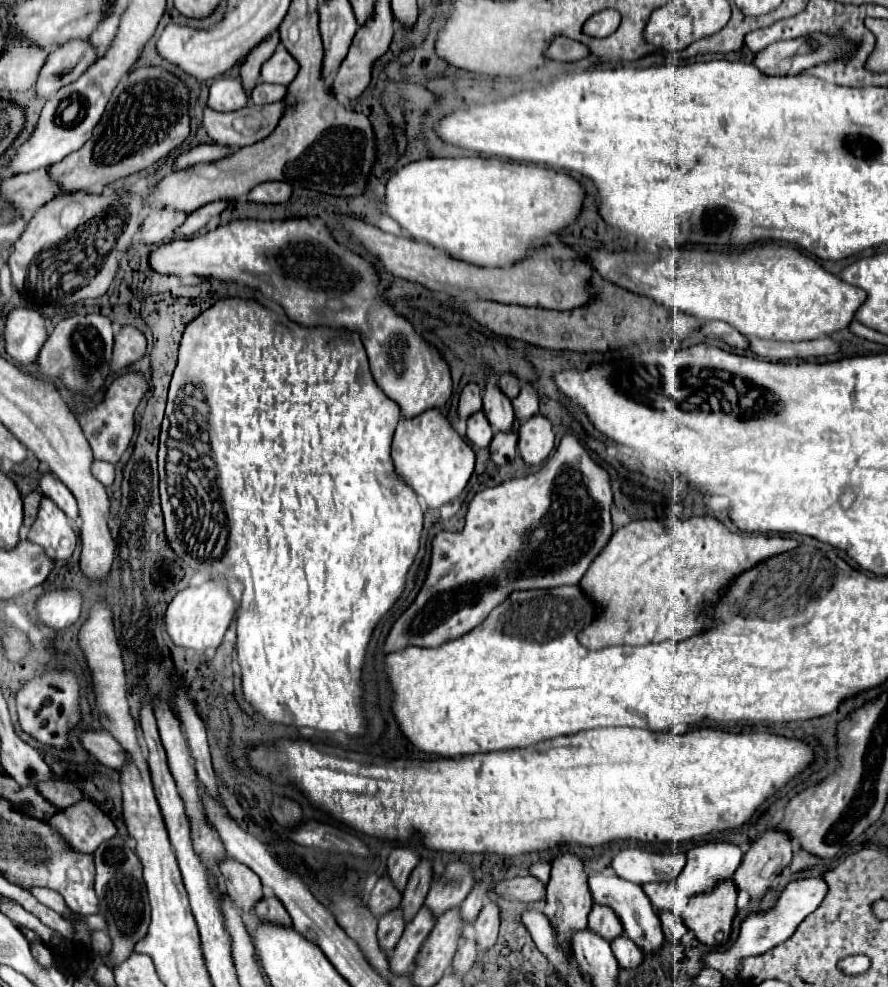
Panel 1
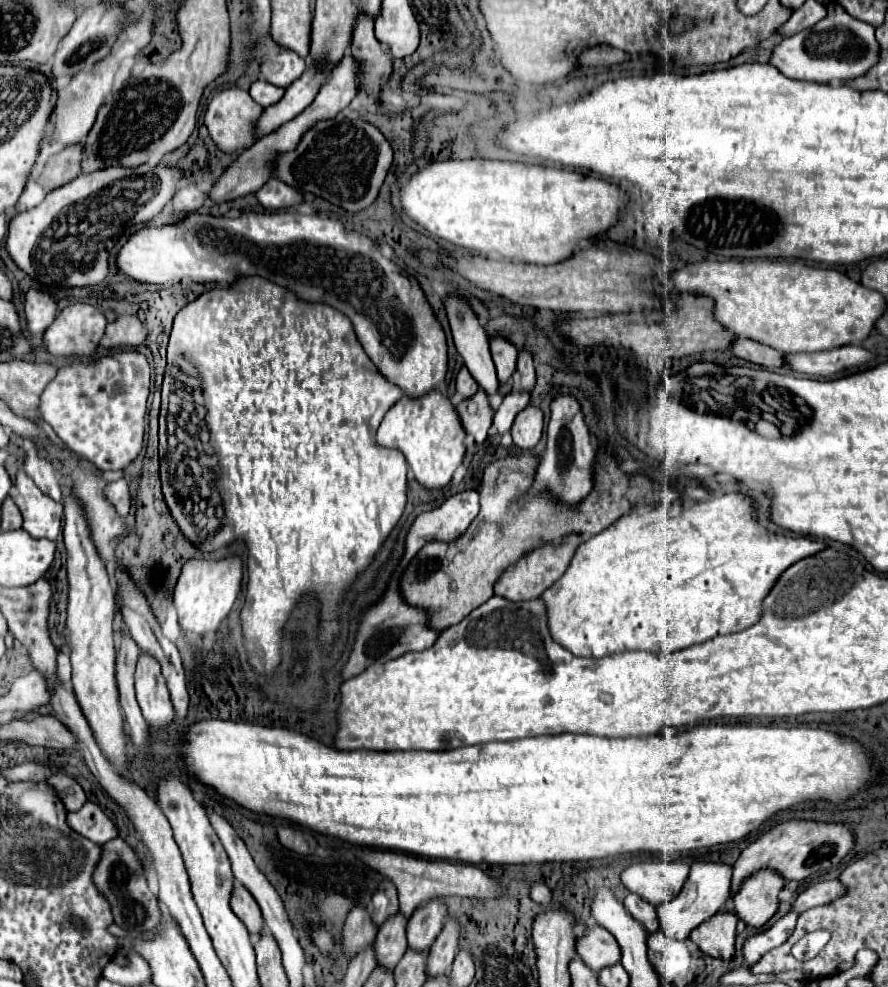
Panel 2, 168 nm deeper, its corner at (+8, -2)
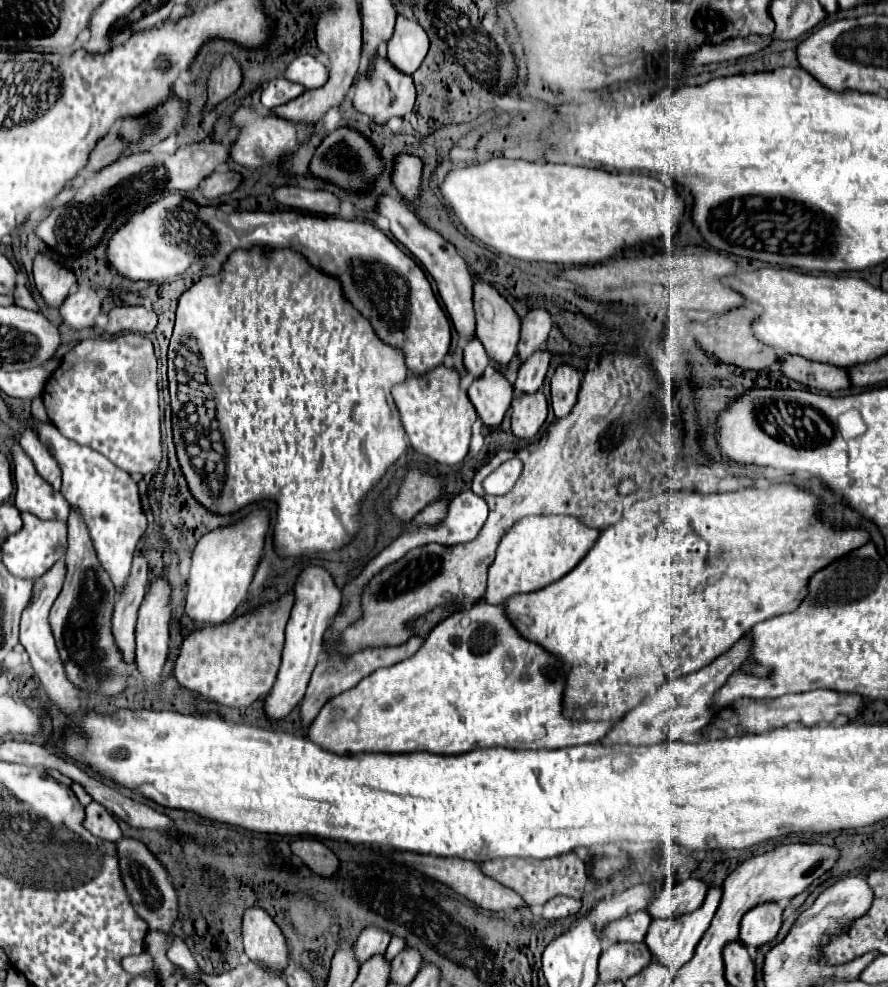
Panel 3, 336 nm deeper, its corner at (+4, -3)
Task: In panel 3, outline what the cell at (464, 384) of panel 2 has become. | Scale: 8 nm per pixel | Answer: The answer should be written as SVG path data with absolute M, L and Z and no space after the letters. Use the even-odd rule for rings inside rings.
M476 336L472 340L468 340L466 348L464 348L464 364L472 372L474 378L478 378L478 376L482 376L486 372L488 362L490 362L490 358L488 358L482 342Z

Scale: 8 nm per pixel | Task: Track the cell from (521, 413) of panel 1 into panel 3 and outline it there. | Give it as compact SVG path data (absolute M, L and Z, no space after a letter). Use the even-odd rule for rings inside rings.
M534 308L534 310L530 310L530 312L522 318L520 340L518 340L518 356L520 356L522 362L524 362L532 352L536 352L538 348L544 346L550 328L552 328L550 312L542 310L542 308Z

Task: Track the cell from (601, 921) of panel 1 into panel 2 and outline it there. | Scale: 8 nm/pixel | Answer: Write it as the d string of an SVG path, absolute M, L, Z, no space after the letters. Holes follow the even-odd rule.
M586 925L576 941L578 957L584 957L592 969L600 971L604 965L614 965L620 961L620 949L610 931L600 925Z

